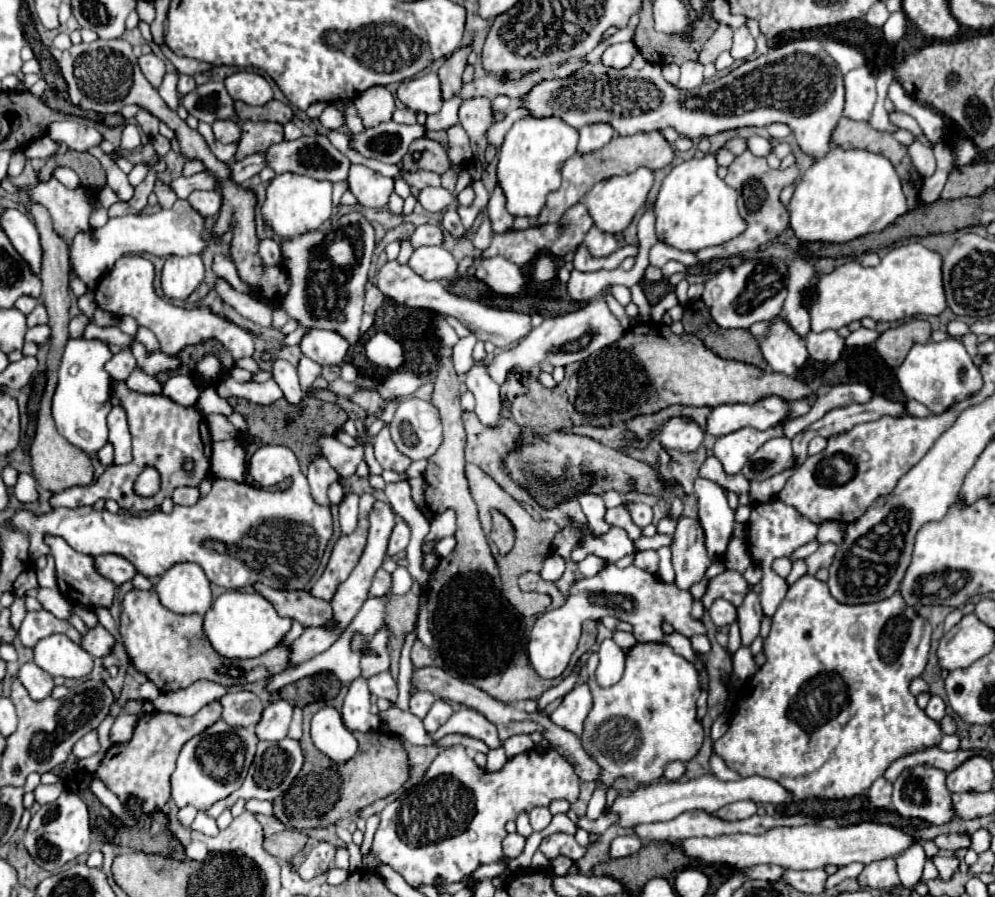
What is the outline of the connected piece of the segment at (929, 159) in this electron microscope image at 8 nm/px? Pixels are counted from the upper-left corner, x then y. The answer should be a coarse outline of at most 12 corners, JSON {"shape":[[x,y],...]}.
{"shape":[[921,142],[909,146],[909,154],[923,178],[933,176],[937,164],[931,148]]}

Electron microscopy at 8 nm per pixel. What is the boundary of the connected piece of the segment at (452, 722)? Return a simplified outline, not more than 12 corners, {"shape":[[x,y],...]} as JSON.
{"shape":[[465,708],[433,734],[451,732],[481,738],[489,748],[503,744],[495,724]]}

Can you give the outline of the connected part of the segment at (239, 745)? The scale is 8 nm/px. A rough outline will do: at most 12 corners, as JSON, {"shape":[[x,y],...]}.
{"shape":[[223,720],[193,736],[171,776],[175,804],[207,810],[241,788],[255,730]]}

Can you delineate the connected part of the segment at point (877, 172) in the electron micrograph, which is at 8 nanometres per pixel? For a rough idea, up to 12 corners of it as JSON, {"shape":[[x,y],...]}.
{"shape":[[833,146],[795,186],[791,228],[849,242],[909,212],[893,164]]}

